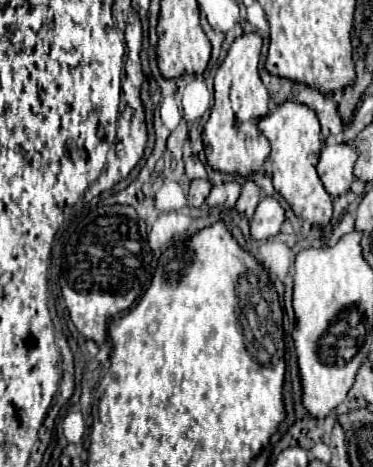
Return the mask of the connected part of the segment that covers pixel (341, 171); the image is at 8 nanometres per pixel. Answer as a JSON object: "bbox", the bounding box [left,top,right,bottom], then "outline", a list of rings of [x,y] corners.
{"bbox":[317,143,357,197],"outline":[[[335,143],[327,145],[323,151],[323,157],[319,157],[317,173],[327,189],[329,195],[337,197],[343,195],[351,189],[355,177],[355,161],[357,161],[357,151],[349,143]]]}

